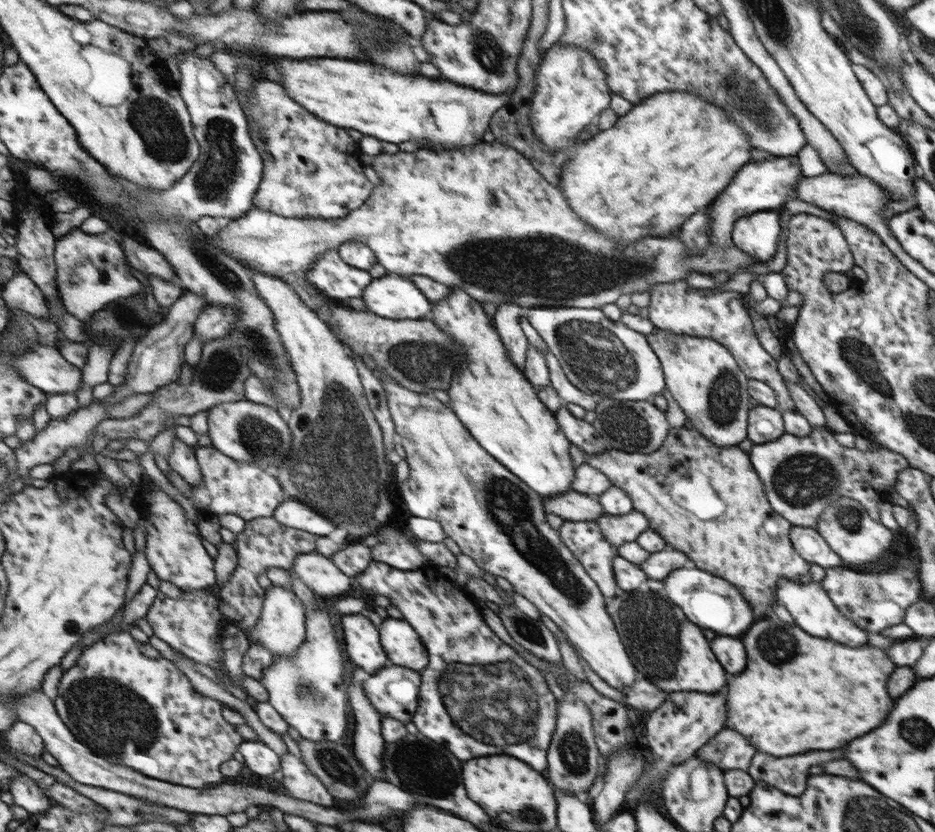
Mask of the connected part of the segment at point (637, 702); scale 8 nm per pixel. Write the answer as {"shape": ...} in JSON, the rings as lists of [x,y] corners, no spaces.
{"shape":[[[641,677],[634,680],[634,684],[630,684],[622,694],[631,710],[645,714],[662,705],[668,696],[668,692]]]}

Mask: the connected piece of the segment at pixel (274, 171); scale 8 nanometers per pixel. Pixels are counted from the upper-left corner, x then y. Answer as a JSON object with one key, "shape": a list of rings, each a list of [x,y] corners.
{"shape":[[[262,79],[255,92],[248,97],[240,88],[239,97],[245,105],[246,114],[251,122],[254,142],[265,158],[265,179],[261,182],[261,190],[257,193],[260,208],[278,213],[290,218],[318,217],[322,219],[342,219],[364,206],[365,200],[376,189],[374,184],[366,178],[362,162],[360,162],[360,148],[358,144],[346,134],[347,128],[336,126],[322,119],[312,111],[306,109],[300,101],[289,94],[289,90],[282,83],[270,82]]]}

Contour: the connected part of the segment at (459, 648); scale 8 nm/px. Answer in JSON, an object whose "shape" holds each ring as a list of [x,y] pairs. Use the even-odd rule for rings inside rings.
{"shape":[[[372,561],[364,572],[354,578],[372,597],[377,594],[387,596],[391,604],[402,613],[402,619],[409,621],[420,634],[421,641],[428,649],[430,664],[420,672],[420,704],[413,716],[414,726],[420,733],[446,746],[458,760],[472,760],[486,754],[508,754],[518,760],[526,760],[526,764],[532,768],[538,768],[538,772],[548,770],[549,747],[552,746],[553,735],[557,730],[556,698],[550,692],[546,679],[538,667],[528,663],[516,649],[502,642],[492,632],[472,599],[473,595],[470,591],[456,580],[451,580],[450,576],[439,574],[438,579],[434,580],[434,576],[426,572],[426,568],[405,571],[383,564],[381,561]],[[448,704],[450,704],[450,712],[454,712],[452,718],[458,722],[452,722],[450,716],[446,714]]]}

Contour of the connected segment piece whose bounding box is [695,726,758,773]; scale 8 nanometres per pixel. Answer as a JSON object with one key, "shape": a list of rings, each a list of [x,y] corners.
{"shape":[[[724,727],[695,756],[702,757],[706,762],[720,767],[722,772],[728,769],[747,770],[758,750],[750,744],[746,736],[738,734],[737,729]]]}

